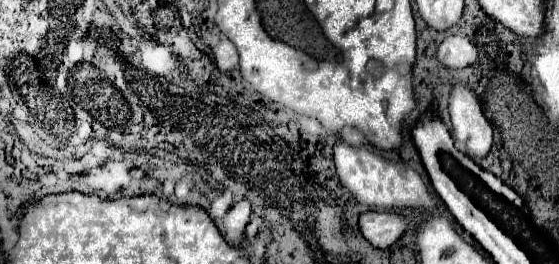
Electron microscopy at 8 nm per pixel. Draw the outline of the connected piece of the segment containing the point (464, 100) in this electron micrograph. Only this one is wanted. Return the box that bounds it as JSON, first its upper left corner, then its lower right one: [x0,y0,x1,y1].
[448,84,492,158]

